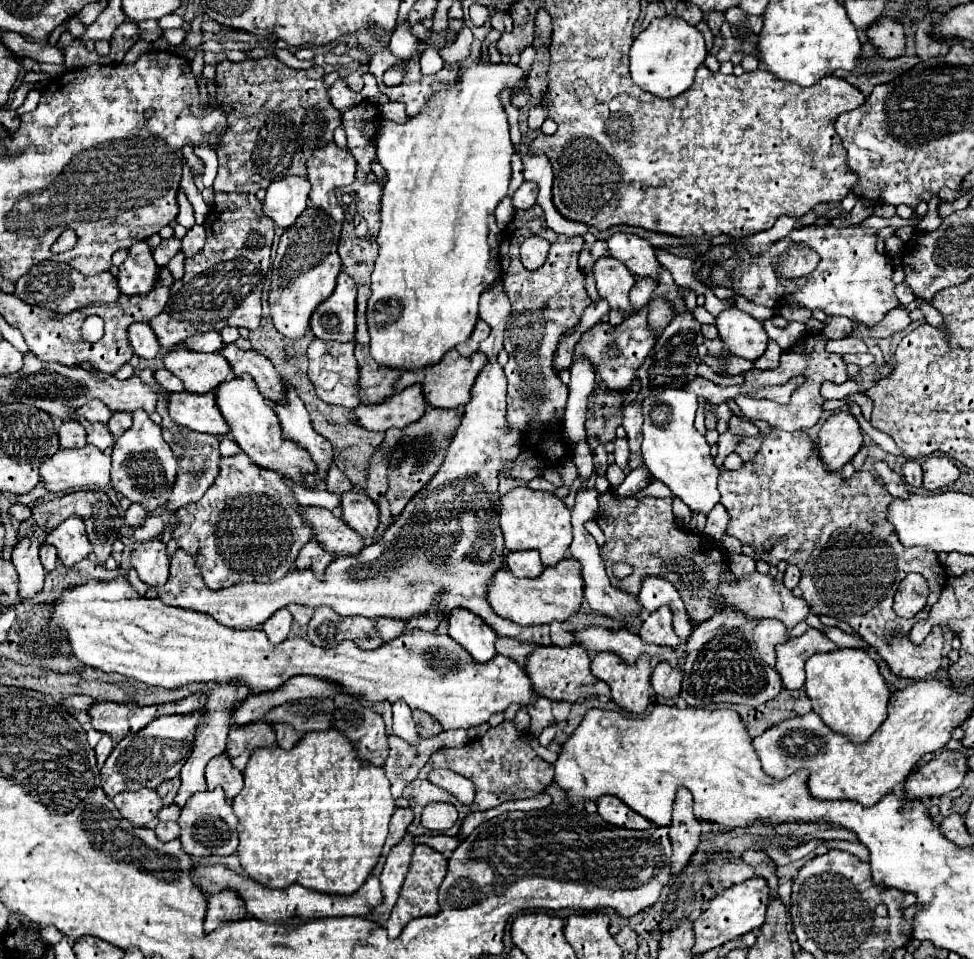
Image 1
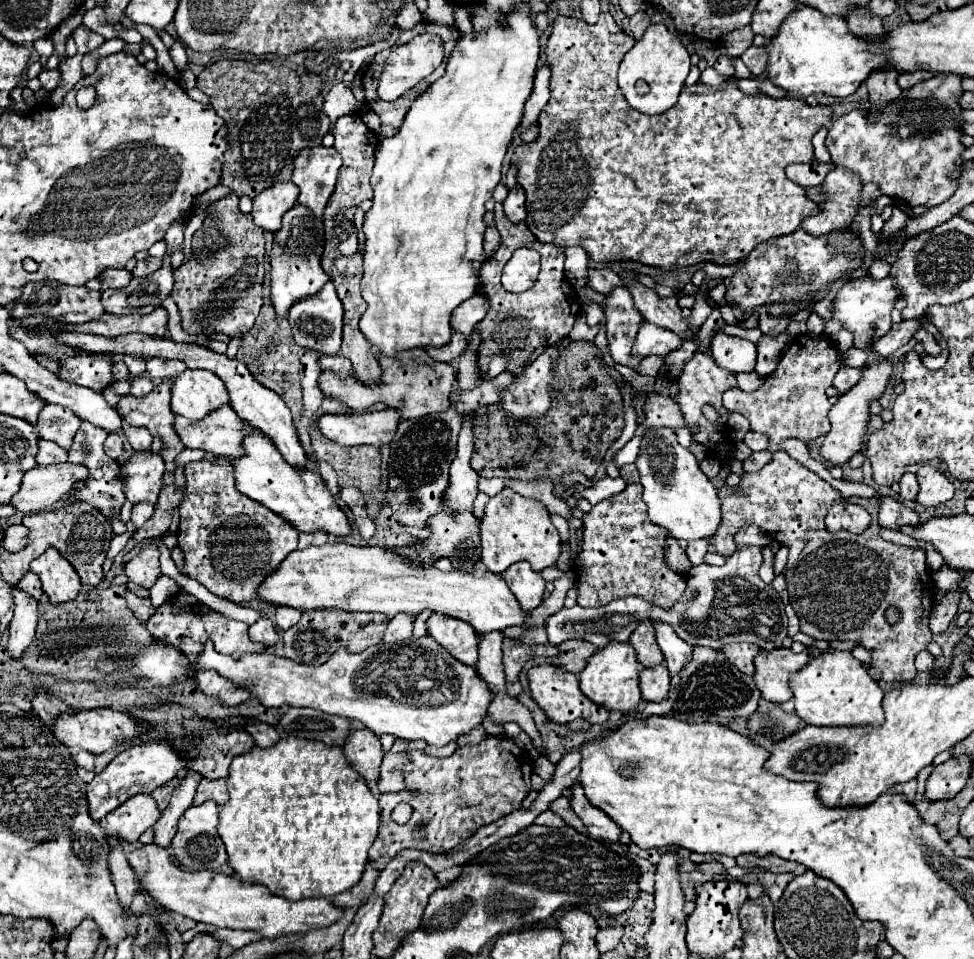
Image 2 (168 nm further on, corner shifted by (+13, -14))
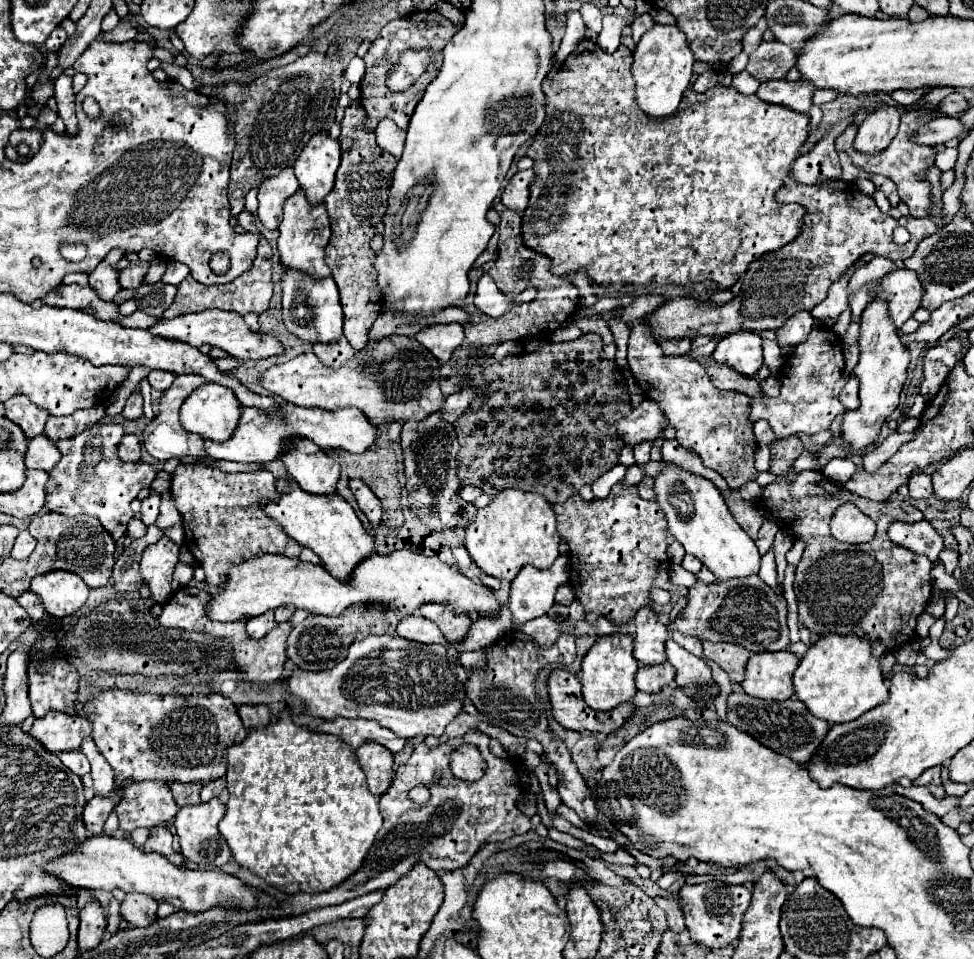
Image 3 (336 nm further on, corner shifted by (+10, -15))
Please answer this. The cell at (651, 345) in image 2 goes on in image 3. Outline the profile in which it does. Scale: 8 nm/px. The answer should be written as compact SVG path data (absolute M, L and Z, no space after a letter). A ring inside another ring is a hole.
M680 338L680 340L664 340L664 344L660 344L660 346L666 356L682 356L690 350L690 344L692 344L692 340Z

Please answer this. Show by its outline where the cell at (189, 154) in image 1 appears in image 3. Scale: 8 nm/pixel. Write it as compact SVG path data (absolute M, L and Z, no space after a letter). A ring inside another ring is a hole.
M138 260L138 262L130 264L128 268L120 270L120 274L118 274L120 286L122 288L138 288L138 284L142 284L142 280L144 280L144 274L148 272L148 266L150 266L148 262Z

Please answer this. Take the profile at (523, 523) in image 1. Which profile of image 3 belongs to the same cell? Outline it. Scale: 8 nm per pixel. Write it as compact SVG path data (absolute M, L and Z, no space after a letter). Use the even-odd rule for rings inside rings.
M516 488L502 490L494 496L494 500L488 506L484 506L476 512L476 516L472 518L472 524L466 528L464 546L480 570L484 570L486 574L490 574L502 582L512 582L522 566L532 564L536 568L550 568L554 564L554 560L560 556L560 552L558 552L560 534L556 530L556 514L554 514L550 502L538 492L524 492L524 490L516 490Z

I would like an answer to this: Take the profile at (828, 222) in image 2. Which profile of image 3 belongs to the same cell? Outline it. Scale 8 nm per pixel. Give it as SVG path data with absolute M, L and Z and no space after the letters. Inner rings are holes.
M839 152L839 159L842 167L842 180L848 180L848 182L854 182L856 178L870 178L868 172L858 168L852 163L852 160L843 152Z

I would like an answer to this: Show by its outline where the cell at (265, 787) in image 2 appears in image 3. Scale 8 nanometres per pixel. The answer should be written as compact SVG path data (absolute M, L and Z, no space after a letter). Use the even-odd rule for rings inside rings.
M288 710L282 712L278 722L270 722L266 728L264 726L252 728L244 742L228 748L226 780L228 780L230 800L226 804L226 816L220 822L220 834L226 838L226 842L232 850L232 856L240 866L252 870L262 880L266 880L266 884L270 884L270 886L278 888L280 892L286 892L286 894L292 894L292 892L324 892L324 890L334 888L336 884L344 882L348 876L352 876L352 872L356 872L356 868L360 868L360 864L362 864L364 856L368 854L368 848L372 846L372 842L376 838L376 832L380 830L380 824L382 824L382 816L380 816L380 810L378 810L378 798L374 794L370 794L370 790L366 786L366 776L364 776L364 772L358 764L358 758L356 758L354 750L336 736L322 734L322 732L312 732L304 726L296 726L292 722Z

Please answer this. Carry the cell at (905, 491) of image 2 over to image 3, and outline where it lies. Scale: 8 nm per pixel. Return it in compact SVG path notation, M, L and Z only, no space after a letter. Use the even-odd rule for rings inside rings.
M916 474L910 478L910 498L920 500L920 498L930 498L932 496L932 480L930 474Z

